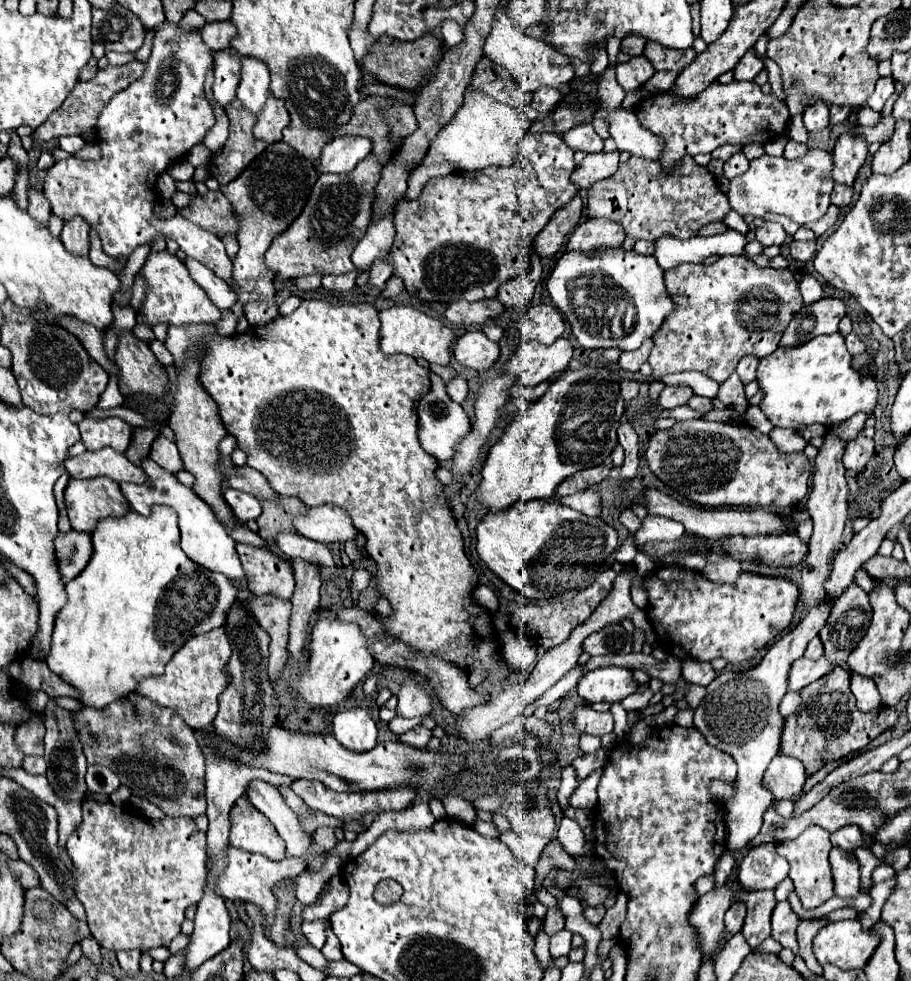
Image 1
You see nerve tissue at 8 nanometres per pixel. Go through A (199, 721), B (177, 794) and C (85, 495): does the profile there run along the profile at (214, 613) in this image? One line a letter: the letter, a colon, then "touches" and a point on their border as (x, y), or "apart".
A: touches (174, 654)
B: touches (109, 703)
C: touches (111, 517)

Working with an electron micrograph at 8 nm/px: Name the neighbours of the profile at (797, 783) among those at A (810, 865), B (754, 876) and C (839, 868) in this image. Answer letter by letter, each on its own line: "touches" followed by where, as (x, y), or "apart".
A: apart
B: apart
C: apart

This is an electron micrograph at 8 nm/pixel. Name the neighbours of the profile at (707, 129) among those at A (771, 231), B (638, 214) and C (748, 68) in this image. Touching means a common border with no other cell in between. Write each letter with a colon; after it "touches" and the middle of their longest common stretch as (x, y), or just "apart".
A: apart
B: touches (673, 165)
C: touches (743, 80)

